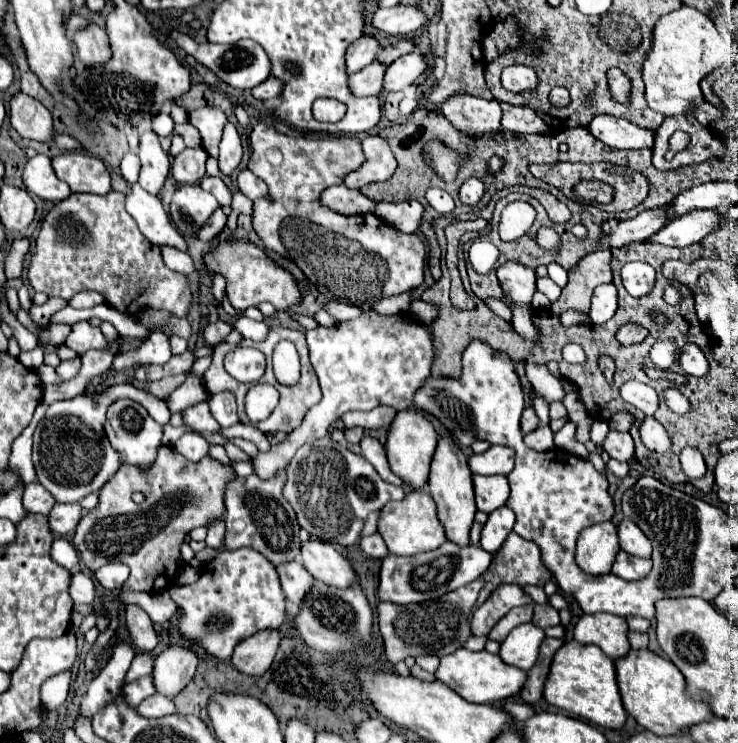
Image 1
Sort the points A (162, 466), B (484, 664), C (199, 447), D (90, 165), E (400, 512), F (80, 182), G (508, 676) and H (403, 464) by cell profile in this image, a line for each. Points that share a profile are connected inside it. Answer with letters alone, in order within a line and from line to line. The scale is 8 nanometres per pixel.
A
B G
C
D F
E
H

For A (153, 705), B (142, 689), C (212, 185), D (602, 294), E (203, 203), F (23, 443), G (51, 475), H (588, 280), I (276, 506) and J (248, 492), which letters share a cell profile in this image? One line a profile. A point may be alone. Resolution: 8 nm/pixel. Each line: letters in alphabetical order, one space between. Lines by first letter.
A
B
C
D
E
F
G
H
I J

